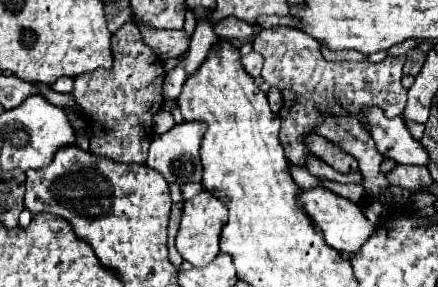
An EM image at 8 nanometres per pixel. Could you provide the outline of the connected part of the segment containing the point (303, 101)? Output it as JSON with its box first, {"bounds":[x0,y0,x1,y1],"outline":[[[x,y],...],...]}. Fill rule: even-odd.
{"bounds":[252,29,406,167],"outline":[[[262,29],[252,47],[264,57],[262,79],[276,87],[282,93],[284,105],[280,109],[280,143],[286,151],[286,157],[292,165],[306,167],[310,149],[306,147],[306,135],[314,133],[314,129],[324,121],[326,115],[350,115],[360,119],[364,129],[370,129],[364,121],[364,109],[380,107],[386,117],[398,117],[406,107],[406,89],[402,87],[402,67],[404,55],[386,57],[380,63],[370,61],[338,61],[330,63],[320,53],[320,43],[310,35],[290,29]]]}

